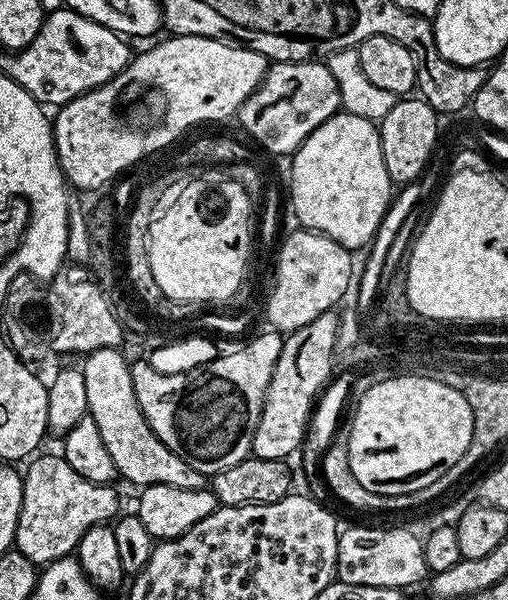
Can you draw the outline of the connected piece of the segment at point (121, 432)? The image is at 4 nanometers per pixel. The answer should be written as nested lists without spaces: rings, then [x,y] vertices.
[[[115,347],[89,351],[82,359],[82,370],[86,377],[86,401],[88,415],[98,425],[98,433],[102,433],[102,442],[110,457],[114,457],[117,476],[122,480],[129,479],[143,489],[161,483],[174,485],[182,489],[207,488],[209,476],[198,473],[180,455],[175,455],[166,444],[150,429],[142,409],[138,405],[138,397],[134,393],[132,368],[129,360],[124,360],[123,350]]]

